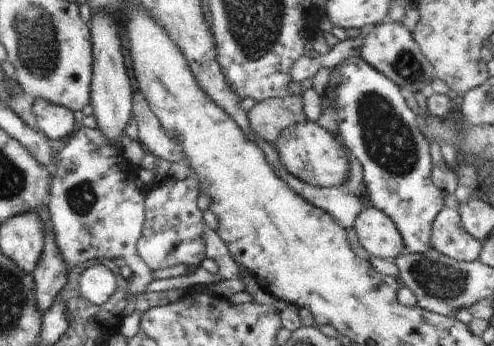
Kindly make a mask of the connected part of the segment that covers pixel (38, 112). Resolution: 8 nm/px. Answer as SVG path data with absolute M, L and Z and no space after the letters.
M44 100L32 104L40 131L54 144L63 143L75 132L75 118L71 110Z

